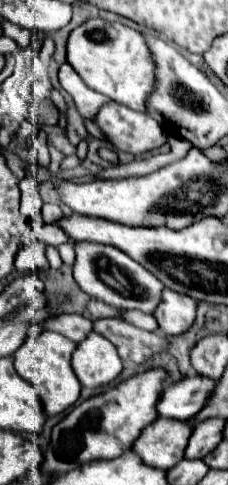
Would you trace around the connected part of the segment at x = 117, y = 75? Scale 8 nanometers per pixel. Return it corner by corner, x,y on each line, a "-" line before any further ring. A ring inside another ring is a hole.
91,18
69,34
67,62
73,66
73,70
81,76
81,80
89,88
109,96
111,100
131,110
145,112
145,98
155,88
155,78
153,78
155,66
149,48
137,30
127,28
119,22

